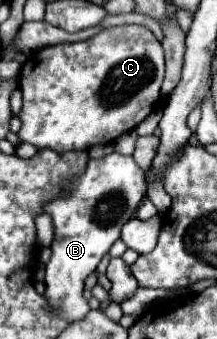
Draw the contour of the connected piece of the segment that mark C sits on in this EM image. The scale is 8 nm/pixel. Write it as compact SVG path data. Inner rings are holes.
M122 25L122 27L110 27L110 29L102 29L98 35L80 41L80 43L62 43L62 45L52 45L52 47L44 47L40 51L34 51L30 55L30 59L26 61L26 65L20 67L20 89L22 89L22 109L18 113L22 127L18 131L18 137L22 143L30 143L36 149L52 149L56 153L66 153L66 151L86 151L94 145L106 145L112 143L116 137L120 137L122 133L128 133L132 129L136 129L156 107L156 103L160 101L160 85L164 79L164 51L160 41L154 37L154 33L142 25Z

